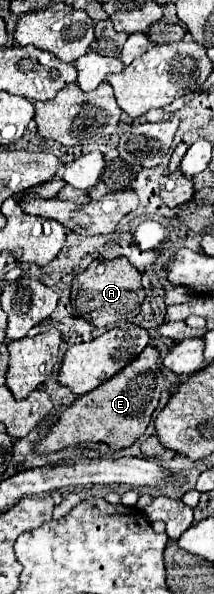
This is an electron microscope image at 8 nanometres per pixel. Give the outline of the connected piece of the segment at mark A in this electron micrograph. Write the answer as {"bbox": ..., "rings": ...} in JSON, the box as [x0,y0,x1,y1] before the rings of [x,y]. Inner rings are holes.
{"bbox":[71,256,145,328],"rings":[[[121,256],[115,260],[93,262],[71,284],[71,310],[73,316],[87,320],[95,328],[107,328],[133,320],[145,300],[145,288],[141,286],[141,274],[131,262]]]}

